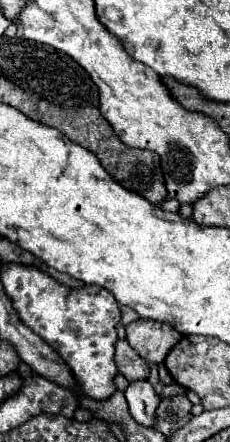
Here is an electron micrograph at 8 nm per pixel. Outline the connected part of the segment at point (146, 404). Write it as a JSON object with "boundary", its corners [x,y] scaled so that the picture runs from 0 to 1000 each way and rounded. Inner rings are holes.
{"boundary":[[[583,860],[548,878],[548,905],[565,919],[574,946],[617,964],[670,964],[670,928],[696,914],[696,900],[670,887],[670,873],[643,860]]]}

